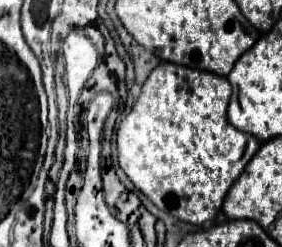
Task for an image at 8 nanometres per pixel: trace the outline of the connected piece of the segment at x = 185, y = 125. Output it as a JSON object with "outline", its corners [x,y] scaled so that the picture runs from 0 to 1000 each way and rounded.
{"outline":[[[589,247],[525,304],[489,409],[475,417],[468,449],[433,482],[411,538],[418,660],[454,725],[475,741],[475,757],[496,765],[560,846],[681,911],[723,911],[738,895],[759,895],[809,765],[922,595],[922,571],[908,555],[844,530],[809,498],[809,409],[816,344],[801,312],[645,263],[610,263]]]}

